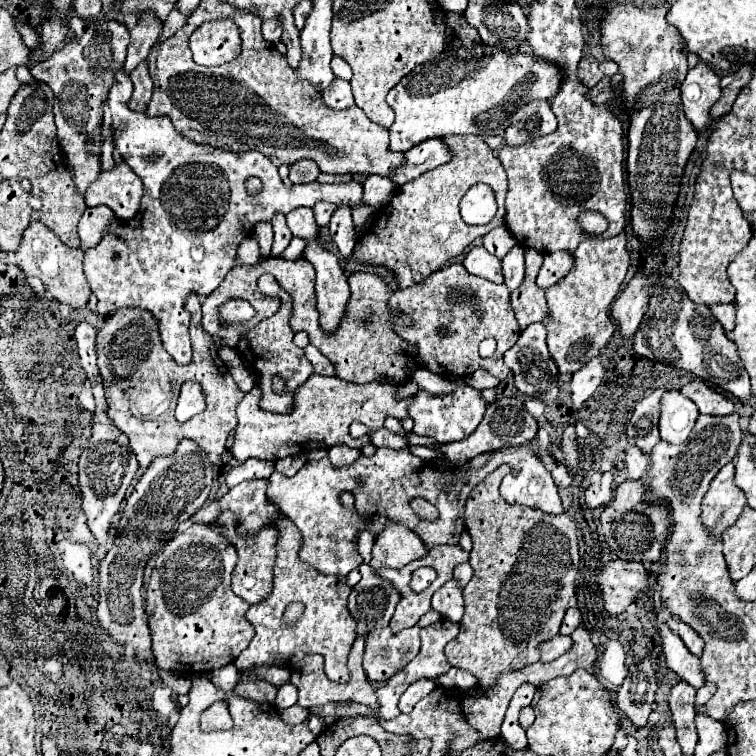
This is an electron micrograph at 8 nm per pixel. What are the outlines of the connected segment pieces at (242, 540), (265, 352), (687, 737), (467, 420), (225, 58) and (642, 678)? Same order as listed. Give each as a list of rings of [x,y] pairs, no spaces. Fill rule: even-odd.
[[[220,511],[216,519],[216,527],[220,527],[220,533],[224,535],[224,539],[228,539],[228,543],[232,543],[238,553],[238,565],[234,567],[234,573],[232,573],[232,591],[248,603],[260,603],[264,597],[272,593],[272,569],[276,561],[276,541],[278,541],[276,523],[266,523],[260,533],[242,537],[236,531],[238,517],[232,511]]]
[[[284,295],[280,311],[274,317],[268,317],[264,321],[260,321],[256,327],[248,329],[246,335],[242,335],[246,345],[236,345],[236,349],[244,357],[246,365],[250,369],[254,369],[256,385],[262,391],[260,407],[266,409],[266,411],[274,411],[274,413],[288,413],[288,411],[292,411],[294,409],[294,393],[296,393],[296,389],[300,385],[304,385],[304,381],[314,373],[310,361],[304,357],[304,351],[300,347],[292,345],[294,331],[288,325],[290,313],[292,313],[292,299],[288,295]],[[272,377],[282,377],[284,379],[284,383],[286,383],[286,391],[284,393],[276,393],[272,389]]]
[[[678,681],[670,689],[670,697],[668,697],[672,719],[676,725],[676,737],[684,755],[692,755],[698,743],[698,733],[694,725],[694,715],[696,715],[694,695],[696,695],[696,689],[690,683]]]
[[[462,383],[452,393],[444,395],[430,395],[424,389],[418,389],[412,407],[408,407],[408,417],[414,421],[412,433],[420,437],[430,437],[436,443],[450,443],[468,437],[480,425],[484,411],[486,411],[486,401],[482,399],[482,393]]]
[[[208,21],[192,33],[190,51],[198,65],[224,65],[240,55],[240,31],[232,21]]]
[[[642,659],[632,667],[628,677],[618,689],[618,709],[628,715],[636,727],[644,727],[648,715],[652,713],[656,693],[656,673],[650,659]]]

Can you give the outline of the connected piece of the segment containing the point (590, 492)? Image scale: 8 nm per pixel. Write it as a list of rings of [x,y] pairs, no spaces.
[[[606,471],[606,473],[602,473],[598,483],[594,483],[586,489],[584,501],[590,509],[596,509],[596,507],[606,505],[610,499],[612,499],[612,473]]]

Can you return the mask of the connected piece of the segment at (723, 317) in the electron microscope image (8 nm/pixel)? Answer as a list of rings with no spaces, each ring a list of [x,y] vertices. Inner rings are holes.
[[[736,303],[732,305],[710,305],[710,311],[714,317],[722,323],[724,331],[730,333],[734,329],[734,317],[736,317]]]

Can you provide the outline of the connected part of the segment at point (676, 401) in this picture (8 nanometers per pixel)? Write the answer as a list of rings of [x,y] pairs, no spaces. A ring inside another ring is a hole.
[[[672,389],[660,399],[660,439],[672,445],[680,445],[688,439],[694,421],[698,417],[698,407],[684,397],[680,391]]]

